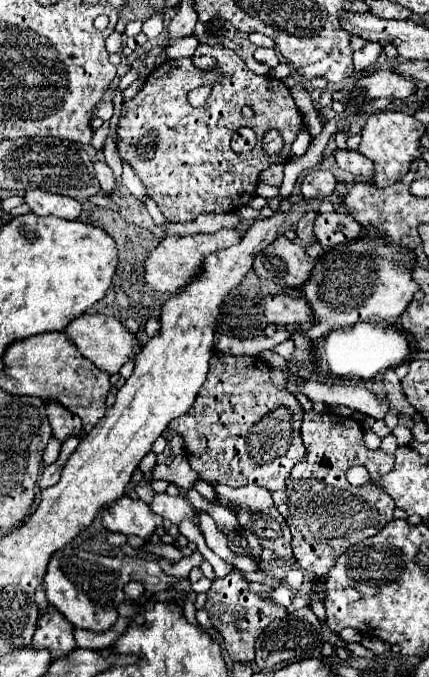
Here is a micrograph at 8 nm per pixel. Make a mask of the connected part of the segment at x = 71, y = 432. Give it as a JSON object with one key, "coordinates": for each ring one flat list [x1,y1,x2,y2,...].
{"coordinates":[[56,403,46,405,46,413,50,419,50,425,54,429,54,437,64,443,68,437,80,437,82,435,82,421,68,409]]}

